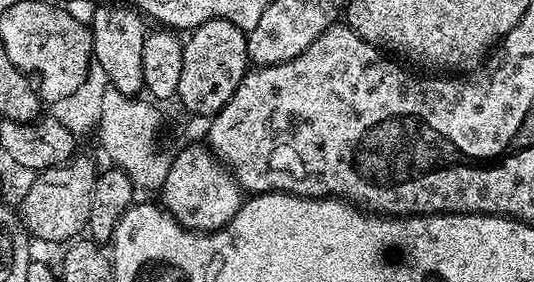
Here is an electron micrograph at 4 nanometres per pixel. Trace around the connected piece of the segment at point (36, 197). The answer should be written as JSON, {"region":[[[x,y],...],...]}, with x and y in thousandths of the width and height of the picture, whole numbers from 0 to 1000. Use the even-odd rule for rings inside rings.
{"region":[[[154,550],[142,553],[122,585],[79,603],[67,624],[73,631],[52,663],[43,716],[32,727],[45,816],[67,858],[73,851],[125,862],[146,844],[165,809],[180,624],[182,596],[178,599],[176,578]],[[152,819],[154,826],[148,826]]]}

